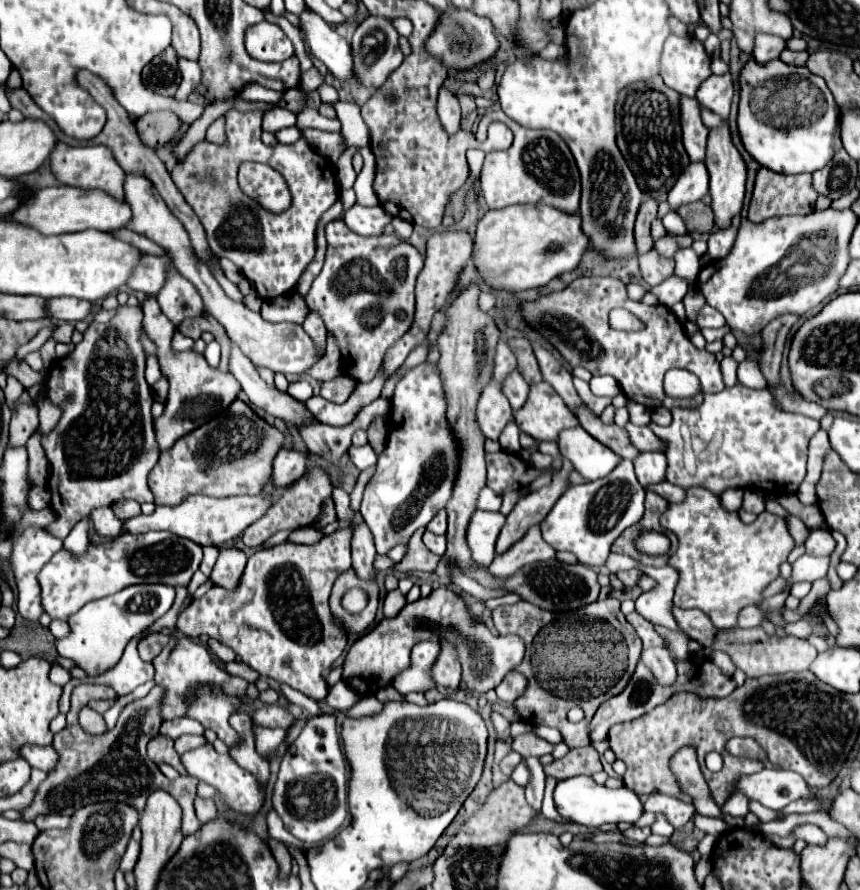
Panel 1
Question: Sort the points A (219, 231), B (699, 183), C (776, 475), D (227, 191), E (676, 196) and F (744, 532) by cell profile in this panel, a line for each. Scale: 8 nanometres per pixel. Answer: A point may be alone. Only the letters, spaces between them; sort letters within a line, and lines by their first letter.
A D
B E
C
F

